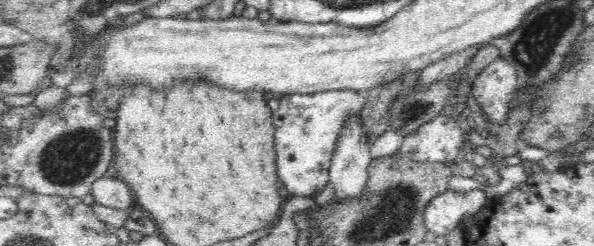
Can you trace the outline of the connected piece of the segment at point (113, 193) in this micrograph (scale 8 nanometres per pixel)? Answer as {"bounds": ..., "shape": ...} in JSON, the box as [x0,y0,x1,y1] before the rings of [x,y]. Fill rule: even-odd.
{"bounds":[91,176,134,210],"shape":[[[105,176],[94,181],[91,194],[94,201],[104,207],[123,210],[134,205],[132,188],[118,178]]]}

